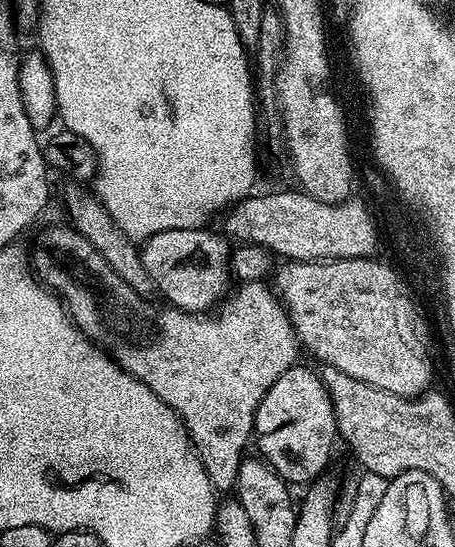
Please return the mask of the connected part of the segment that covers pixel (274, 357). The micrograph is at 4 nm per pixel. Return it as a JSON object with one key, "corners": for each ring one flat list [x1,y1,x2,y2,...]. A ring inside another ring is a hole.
{"corners":[[245,281,238,288,239,290,236,293,234,290,214,310,213,315,200,316,197,313,182,313,182,311,174,307,152,308,151,314,155,317,155,329,159,329,159,333,155,333,155,341,159,341,159,349,155,349,155,345,151,345,151,349,147,349,147,345,143,345,143,353,151,353,151,357,143,357,143,353,139,353,139,357,127,357,127,365,131,365,132,376,138,377,139,380,148,385,153,391,153,395,160,397,183,420,184,425,187,427,187,435,191,438,195,456,199,457,201,463,207,468,212,489,219,493,220,491,223,492,223,495,230,494,234,490,239,464,245,460,243,448,246,447,247,440,249,442,252,440,255,427,255,412,261,403,261,399,265,399,269,387,273,387,273,383,277,383,277,379,281,379,281,375,285,370,292,368,296,364,295,356,301,353,299,338,295,336,295,328,291,325,291,318,288,317,287,311,283,307,280,294,267,281],[155,353,159,353,159,365,155,365]]}

